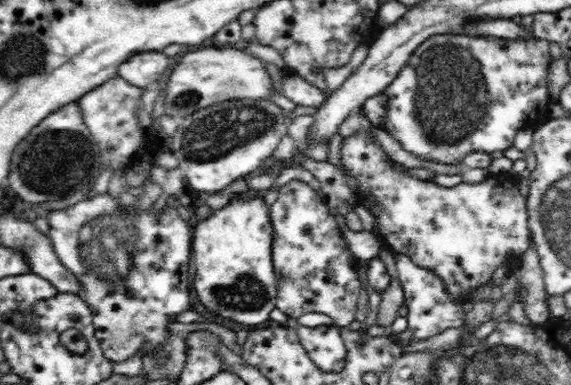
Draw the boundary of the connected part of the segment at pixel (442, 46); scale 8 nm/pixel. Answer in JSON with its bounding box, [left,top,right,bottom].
[385,32,553,164]

